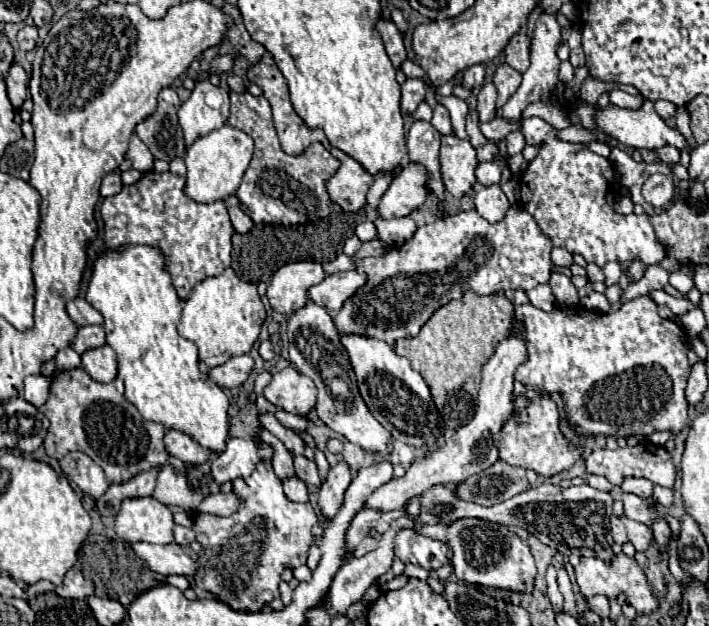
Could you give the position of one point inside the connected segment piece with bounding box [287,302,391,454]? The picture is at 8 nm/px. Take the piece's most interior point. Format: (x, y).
(315, 350)

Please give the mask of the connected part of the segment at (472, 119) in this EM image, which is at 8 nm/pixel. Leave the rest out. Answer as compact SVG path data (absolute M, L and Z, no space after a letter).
M473 114L467 116L467 134L469 134L469 140L471 140L473 148L481 148L481 146L487 144L487 138L477 128L477 116L473 116Z

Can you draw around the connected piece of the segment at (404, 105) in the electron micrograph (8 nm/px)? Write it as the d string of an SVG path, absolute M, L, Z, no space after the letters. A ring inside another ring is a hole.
M407 78L401 86L401 110L413 114L415 108L425 100L427 86L419 78Z

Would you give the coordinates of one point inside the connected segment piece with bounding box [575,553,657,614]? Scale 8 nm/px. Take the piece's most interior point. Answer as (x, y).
(594, 576)

